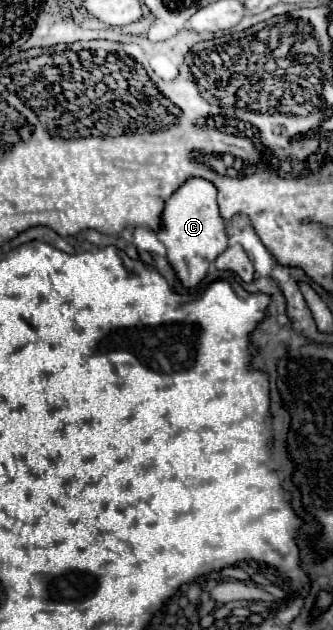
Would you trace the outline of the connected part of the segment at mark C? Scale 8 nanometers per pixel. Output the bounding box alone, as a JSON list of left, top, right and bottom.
[157,178,227,288]

